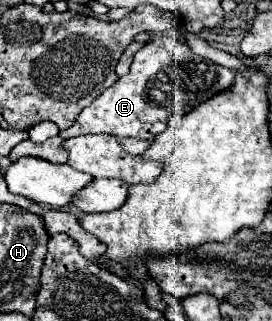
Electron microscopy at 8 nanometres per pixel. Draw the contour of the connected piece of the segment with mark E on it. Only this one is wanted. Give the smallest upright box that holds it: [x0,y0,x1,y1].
[61,36,233,140]

